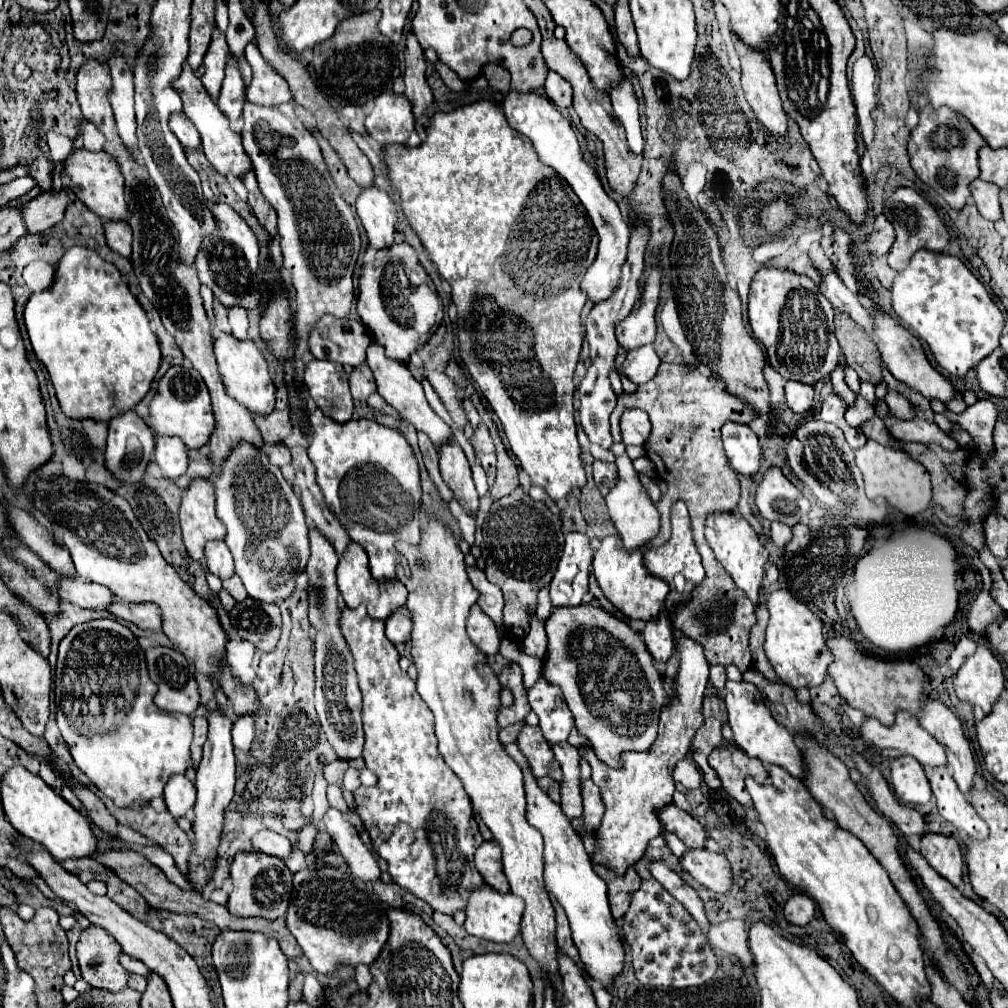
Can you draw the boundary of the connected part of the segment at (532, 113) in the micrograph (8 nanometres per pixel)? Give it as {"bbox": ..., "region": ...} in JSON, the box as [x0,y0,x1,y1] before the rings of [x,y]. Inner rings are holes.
{"bbox":[502,91,630,305],"region":[[[508,91],[504,95],[502,111],[504,111],[512,129],[516,129],[518,133],[532,139],[540,161],[544,165],[552,167],[554,171],[558,171],[558,175],[562,175],[568,181],[568,185],[572,187],[572,191],[578,195],[584,209],[588,211],[588,217],[592,219],[592,225],[594,225],[598,239],[600,239],[598,241],[598,255],[596,255],[594,265],[588,269],[586,277],[582,279],[580,289],[584,289],[584,293],[588,295],[592,305],[612,297],[612,289],[616,289],[616,281],[620,281],[620,265],[624,265],[624,257],[628,251],[630,229],[624,223],[614,199],[606,195],[596,171],[584,161],[570,121],[556,109],[556,105],[552,105],[546,97],[540,97],[536,93]]]}

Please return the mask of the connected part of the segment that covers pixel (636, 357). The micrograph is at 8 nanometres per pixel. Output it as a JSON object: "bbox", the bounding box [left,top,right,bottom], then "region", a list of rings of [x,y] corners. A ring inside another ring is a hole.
{"bbox":[620,345,660,385],"region":[[[646,345],[642,349],[634,349],[626,355],[624,363],[620,365],[620,373],[628,377],[632,383],[642,385],[650,381],[660,367],[660,359],[656,357],[656,351],[652,345]]]}

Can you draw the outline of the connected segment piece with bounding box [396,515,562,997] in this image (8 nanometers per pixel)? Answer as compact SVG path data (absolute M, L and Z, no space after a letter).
M430 515L428 521L422 527L422 539L418 545L408 545L408 543L396 543L396 551L404 557L404 563L400 563L400 569L396 569L398 579L406 585L408 589L408 601L406 607L412 617L412 643L411 655L413 664L418 671L416 685L418 693L430 707L436 719L436 737L438 737L438 749L448 767L462 779L466 793L472 799L474 811L482 817L486 827L492 831L494 841L502 847L502 863L504 863L504 873L508 877L510 889L514 895L522 897L526 901L524 917L522 917L522 937L524 943L530 951L530 955L540 963L544 971L544 979L552 981L556 987L556 997L562 997L562 977L558 973L558 947L556 947L556 921L554 921L554 907L548 899L548 893L544 889L544 863L542 863L542 837L540 831L534 829L528 819L526 819L526 793L524 793L524 775L522 767L506 753L504 745L498 739L498 709L502 707L500 703L500 691L502 685L496 677L496 673L490 669L486 653L482 653L468 637L466 633L466 619L472 609L472 605L478 601L478 593L468 581L466 573L466 563L464 555L452 535L452 529L442 523L440 517Z

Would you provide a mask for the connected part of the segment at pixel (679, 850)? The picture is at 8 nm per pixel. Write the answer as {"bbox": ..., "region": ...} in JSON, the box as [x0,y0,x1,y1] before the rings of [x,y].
{"bbox":[664,833,688,857],"region":[[[664,833],[664,837],[666,837],[666,841],[668,841],[668,849],[670,849],[676,857],[682,857],[682,855],[688,851],[688,847],[686,847],[676,835],[672,835],[672,833]]]}

